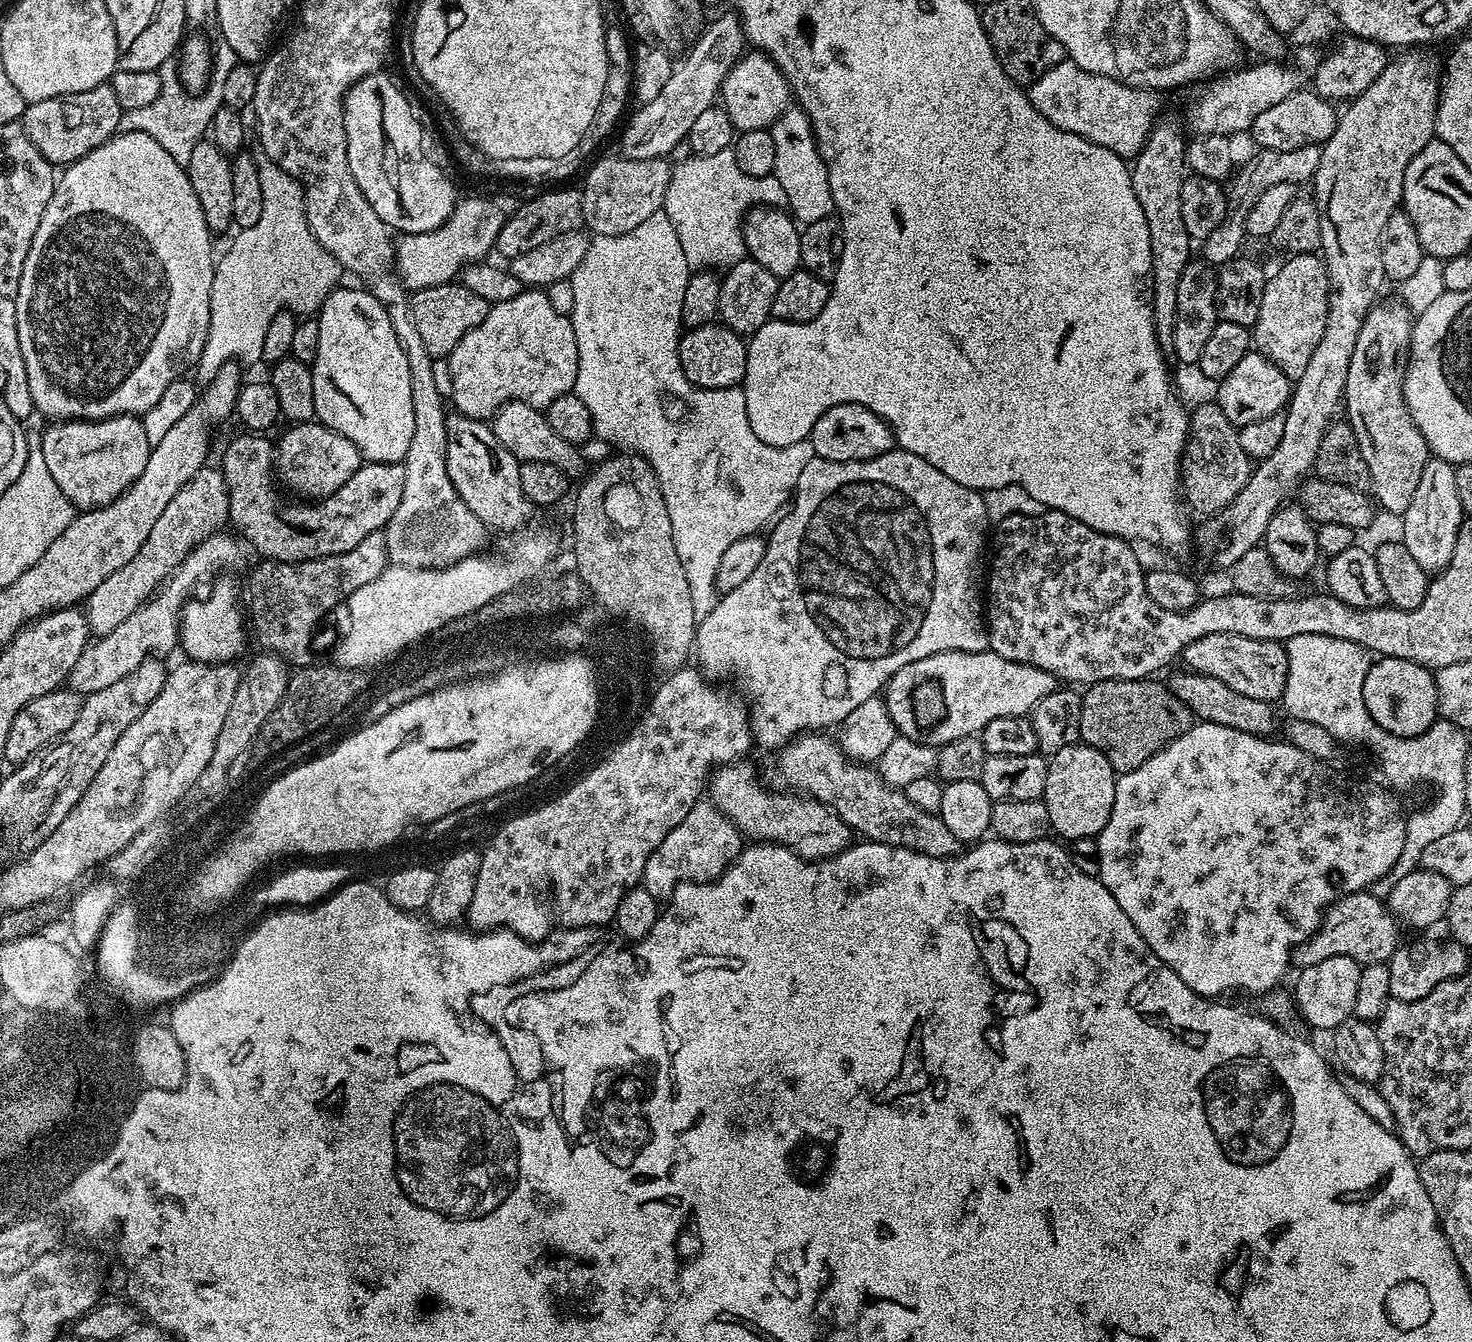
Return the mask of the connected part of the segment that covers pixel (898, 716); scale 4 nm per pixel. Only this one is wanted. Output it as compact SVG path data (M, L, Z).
M991 650L939 652L930 654L930 658L918 658L918 662L910 662L910 666L902 666L902 670L889 678L882 699L899 735L923 744L939 746L949 744L954 738L975 736L999 716L1028 716L1034 705L1046 698L1046 694L1055 692L1057 687L1057 678L1046 670L1007 660Z

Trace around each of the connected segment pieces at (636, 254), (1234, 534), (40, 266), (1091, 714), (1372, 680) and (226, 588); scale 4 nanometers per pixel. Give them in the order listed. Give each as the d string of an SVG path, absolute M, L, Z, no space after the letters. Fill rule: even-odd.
M664 211L655 212L646 218L646 222L634 226L634 230L626 234L593 235L589 239L586 258L578 262L578 270L574 270L570 278L570 319L574 326L574 338L578 342L578 374L574 389L576 396L582 398L583 405L590 412L592 431L597 437L617 449L640 456L656 475L673 527L676 553L686 570L690 598L697 617L702 617L715 606L718 599L716 574L722 554L742 537L759 533L760 527L764 523L767 525L793 499L802 469L806 467L806 462L813 460L814 453L811 439L800 440L794 446L788 446L786 478L764 478L762 482L750 484L744 482L738 484L744 486L740 490L736 490L736 484L712 480L714 464L706 462L706 452L710 450L710 432L716 426L714 412L740 412L742 406L746 406L746 394L743 387L699 388L690 382L690 378L686 378L682 370L682 298L686 294L689 275L686 254L682 254L678 234L674 234L674 225ZM730 506L738 506L736 510L740 516L740 522L732 526L732 534L730 522L726 526Z
M1404 50L1397 58L1389 59L1386 70L1378 74L1370 90L1347 101L1345 112L1339 113L1334 134L1320 148L1314 185L1315 195L1322 209L1320 225L1322 226L1322 259L1328 271L1328 309L1326 310L1326 330L1322 330L1322 339L1310 357L1306 370L1294 381L1292 397L1283 413L1286 430L1282 442L1274 454L1259 461L1253 467L1252 477L1242 486L1242 494L1234 498L1230 506L1217 512L1207 521L1200 532L1200 544L1208 556L1216 556L1216 564L1224 570L1231 569L1233 564L1246 554L1246 550L1261 547L1266 526L1274 518L1277 508L1285 503L1284 496L1293 492L1301 482L1315 469L1318 458L1318 446L1326 434L1328 425L1333 423L1336 411L1341 411L1346 386L1346 374L1350 370L1350 358L1354 354L1354 342L1358 342L1358 330L1362 330L1364 315L1372 305L1377 303L1380 287L1386 284L1382 266L1382 230L1390 214L1394 214L1404 198L1404 179L1406 166L1436 136L1436 111L1440 105L1440 85L1438 68L1428 61L1424 50Z
M120 132L111 136L102 146L90 150L90 154L86 154L75 160L74 163L67 165L59 173L54 194L50 198L50 202L46 202L46 210L42 210L42 222L38 222L38 230L34 230L34 238L30 242L30 250L26 254L25 265L22 266L21 280L18 282L16 296L18 343L22 352L22 367L25 370L26 378L30 378L30 398L34 398L36 412L39 415L52 416L48 418L59 422L62 420L105 420L111 416L143 414L150 410L165 393L166 388L175 380L181 379L182 374L187 373L184 371L187 368L189 371L200 359L202 346L206 342L206 334L210 326L210 286L214 282L214 270L216 269L214 255L212 256L212 240L214 240L213 233L208 231L206 218L202 218L202 206L198 206L198 197L194 195L194 186L190 186L190 178L185 165L181 161L170 158L170 154L166 154L166 150L162 150L162 146L158 146L158 142L154 142L154 138L150 138L150 134Z
M1103 680L1083 689L1080 740L1101 752L1118 774L1138 770L1142 762L1154 758L1154 754L1193 726L1190 706L1183 704L1167 683L1158 681Z
M1406 658L1373 659L1366 674L1366 686L1362 686L1362 698L1366 698L1370 718L1395 736L1423 736L1438 719L1438 690L1433 669Z
M217 579L211 585L212 593L201 600L189 599L180 611L180 642L188 660L203 664L227 664L235 661L236 655L244 648L244 628L246 632L246 612L242 607L242 596L228 580Z

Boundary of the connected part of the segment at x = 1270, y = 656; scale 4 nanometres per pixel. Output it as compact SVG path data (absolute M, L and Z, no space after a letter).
M1206 634L1206 638L1198 638L1184 648L1183 660L1187 671L1218 678L1226 682L1230 690L1238 690L1238 694L1250 694L1250 698L1273 702L1284 695L1288 678L1288 649L1281 641L1242 638L1238 634Z

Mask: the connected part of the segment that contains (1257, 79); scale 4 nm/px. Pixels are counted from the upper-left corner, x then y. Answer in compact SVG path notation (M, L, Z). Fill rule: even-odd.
M1256 62L1249 68L1244 68L1241 72L1233 71L1233 76L1225 75L1218 84L1212 84L1192 105L1188 108L1188 124L1193 128L1196 136L1202 135L1224 135L1231 137L1234 132L1247 133L1251 129L1254 118L1262 114L1265 110L1270 110L1277 102L1282 102L1282 98L1290 98L1292 92L1301 91L1300 72L1296 68L1291 68L1288 62Z

